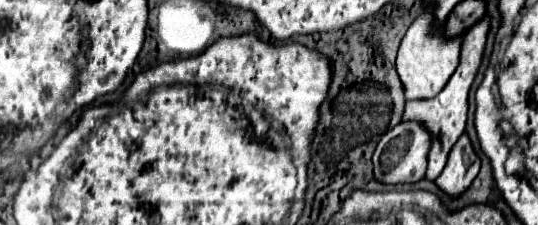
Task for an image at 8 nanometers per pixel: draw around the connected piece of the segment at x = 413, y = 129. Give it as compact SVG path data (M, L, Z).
M404 120L392 130L384 134L384 138L378 142L374 152L374 176L380 182L386 184L398 184L398 182L418 182L426 174L428 166L428 150L432 146L432 134L428 128L424 128L416 120Z

